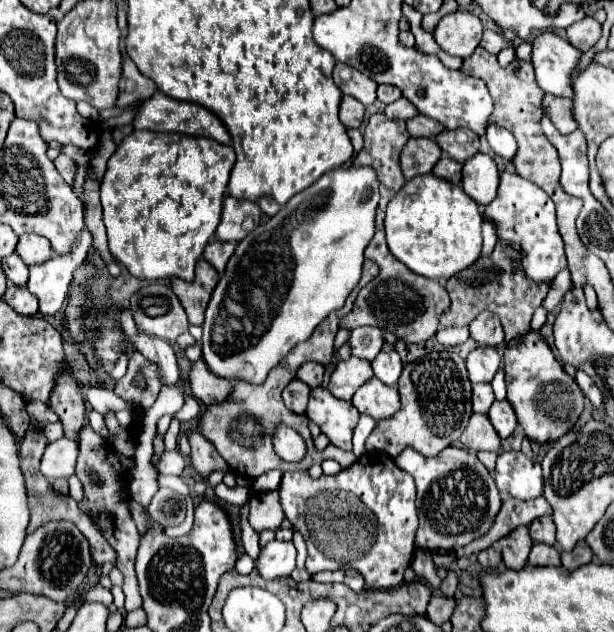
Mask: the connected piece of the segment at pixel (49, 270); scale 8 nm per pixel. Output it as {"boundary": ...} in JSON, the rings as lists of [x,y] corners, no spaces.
{"boundary":[[[81,250],[67,256],[49,258],[47,262],[29,268],[27,288],[31,294],[37,296],[39,312],[43,316],[53,316],[61,310],[69,292],[71,274],[75,272],[75,266],[83,262],[83,256],[85,254]]]}

